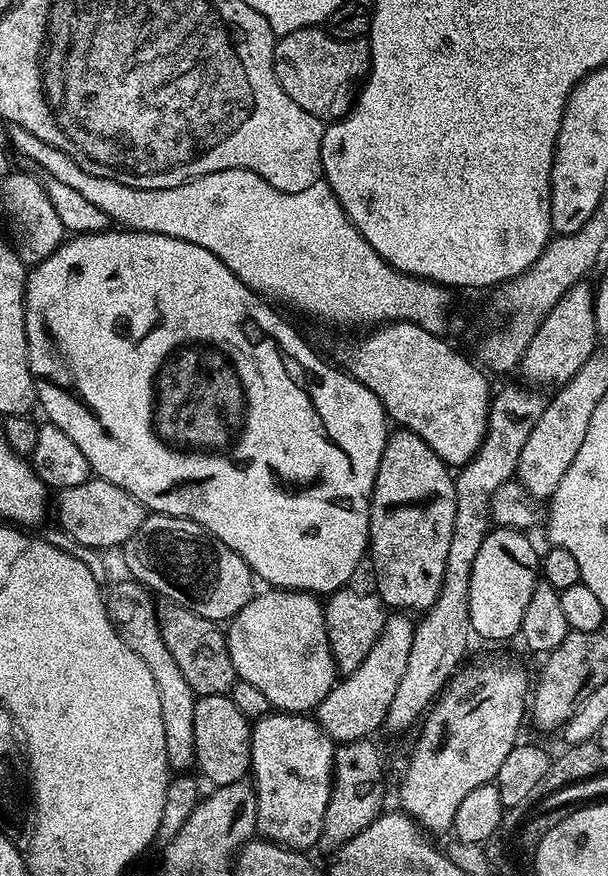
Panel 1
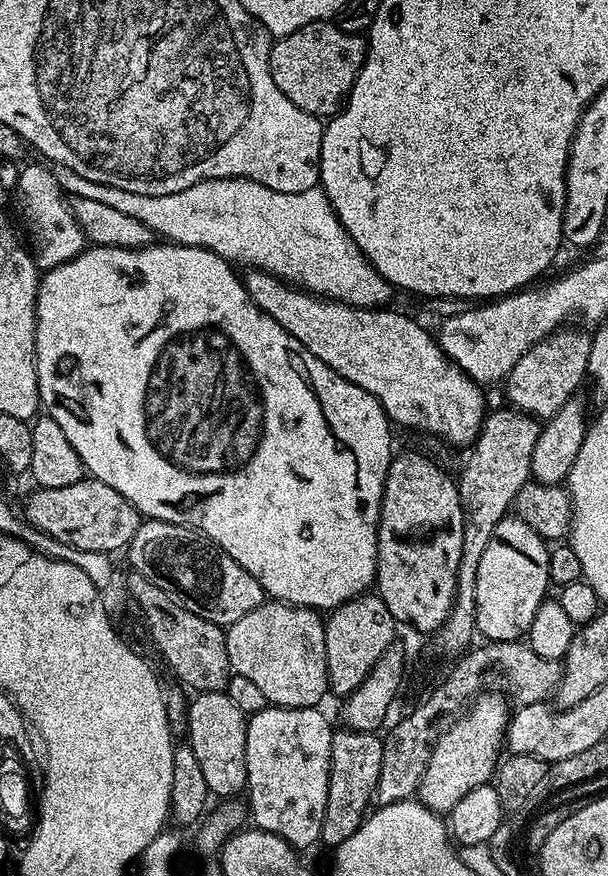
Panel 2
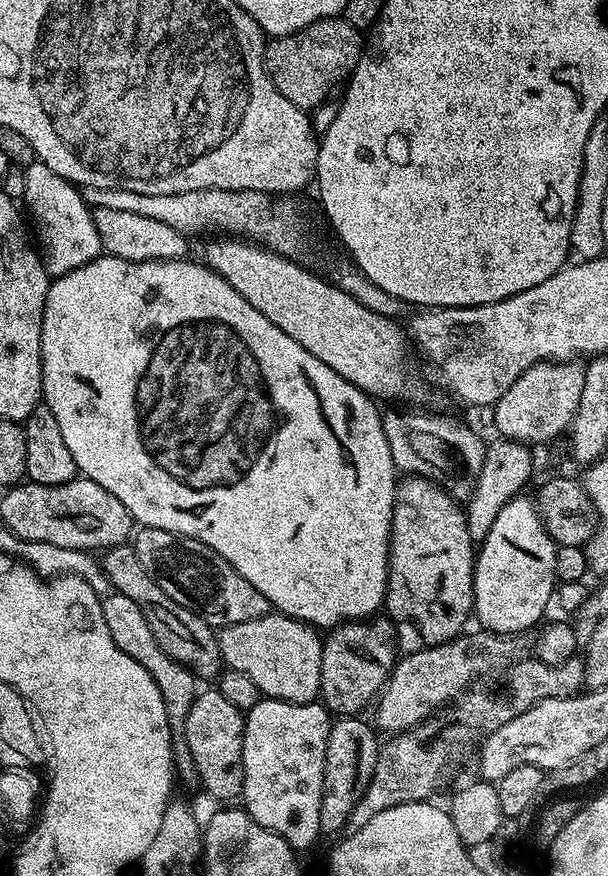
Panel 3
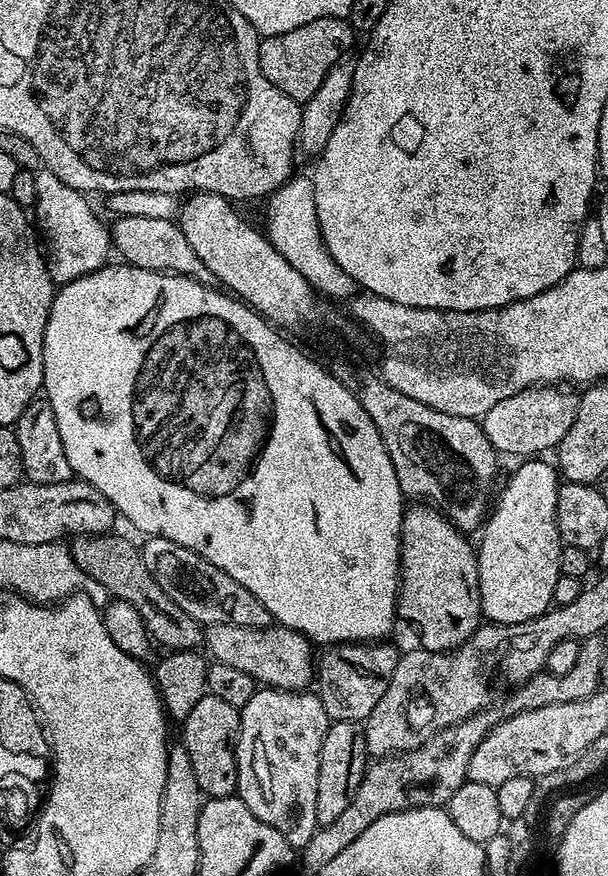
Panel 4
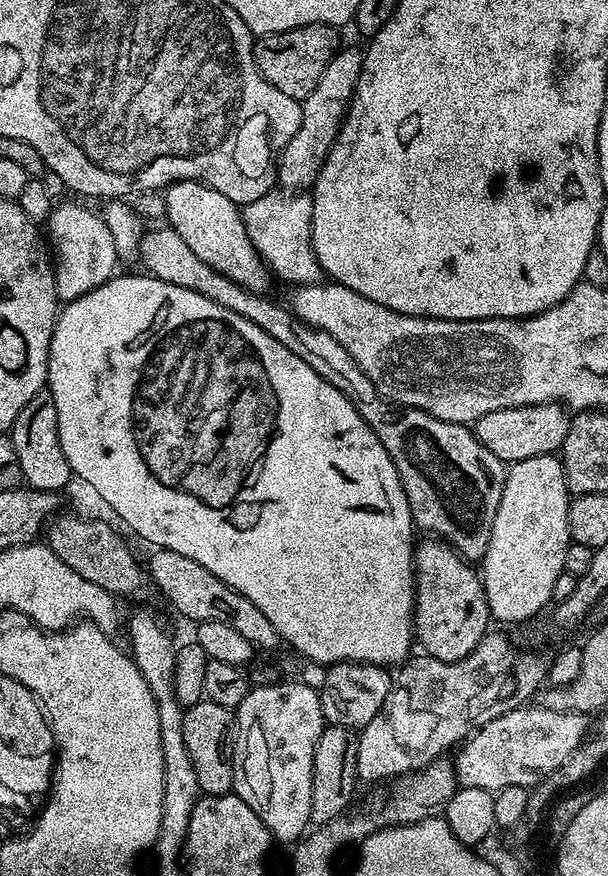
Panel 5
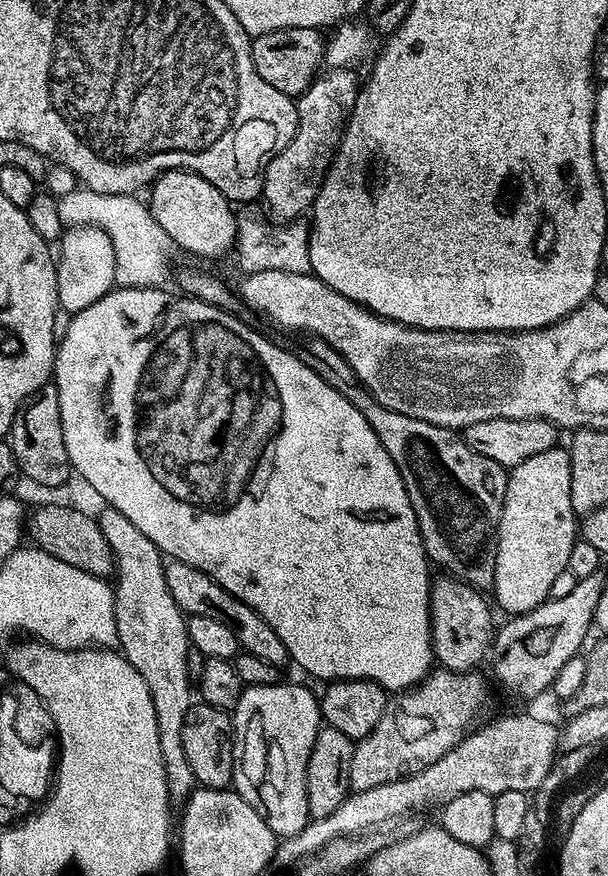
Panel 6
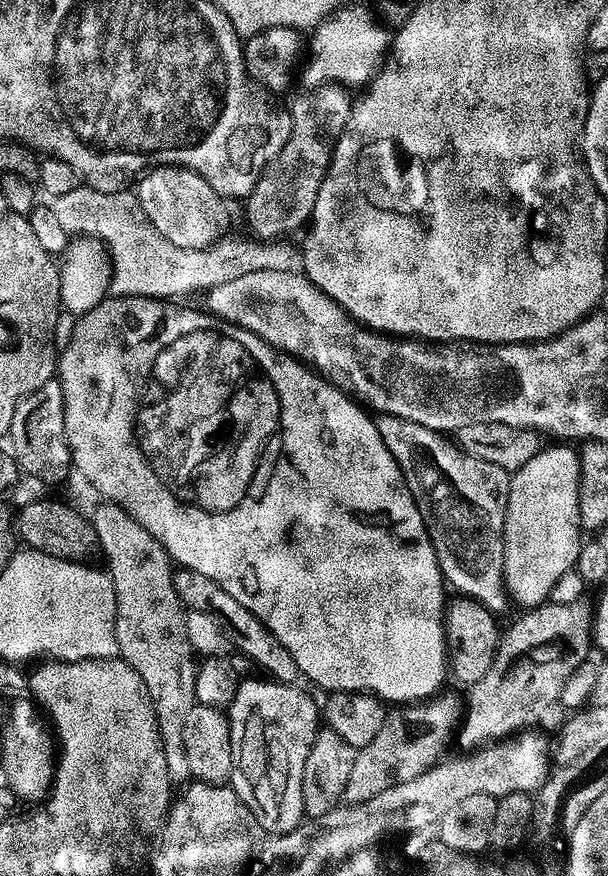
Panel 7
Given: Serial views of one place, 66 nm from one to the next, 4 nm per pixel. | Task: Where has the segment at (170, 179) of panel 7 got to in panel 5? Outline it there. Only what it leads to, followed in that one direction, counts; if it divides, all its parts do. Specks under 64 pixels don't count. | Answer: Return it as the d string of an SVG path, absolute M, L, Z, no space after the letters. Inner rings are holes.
M179 180L168 185L163 197L167 223L185 240L186 246L206 262L206 266L238 282L247 292L264 294L269 291L267 288L274 281L273 273L250 242L241 209L230 202L226 194L218 194L218 190L207 188L196 180Z

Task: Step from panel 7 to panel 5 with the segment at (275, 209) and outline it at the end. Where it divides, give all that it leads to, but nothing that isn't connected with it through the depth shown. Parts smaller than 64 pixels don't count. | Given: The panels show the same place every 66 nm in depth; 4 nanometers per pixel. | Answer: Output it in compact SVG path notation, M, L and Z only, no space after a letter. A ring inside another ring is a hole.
M341 47L330 58L330 66L322 70L322 78L318 78L318 86L302 101L302 122L290 138L290 142L280 153L278 161L278 180L288 190L308 190L315 184L326 158L330 154L336 135L340 133L340 125L348 111L354 90L358 86L358 78L362 74L364 53L358 47Z

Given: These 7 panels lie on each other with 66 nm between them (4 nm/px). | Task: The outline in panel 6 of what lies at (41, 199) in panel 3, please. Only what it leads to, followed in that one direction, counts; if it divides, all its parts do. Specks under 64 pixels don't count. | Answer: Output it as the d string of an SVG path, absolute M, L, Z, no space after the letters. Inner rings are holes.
M77 224L69 227L61 235L58 241L58 259L56 260L56 277L58 278L58 302L61 309L68 314L75 314L86 310L86 306L94 306L98 298L102 298L107 292L112 291L116 284L116 259L114 258L114 246L108 235L95 228L92 224Z

